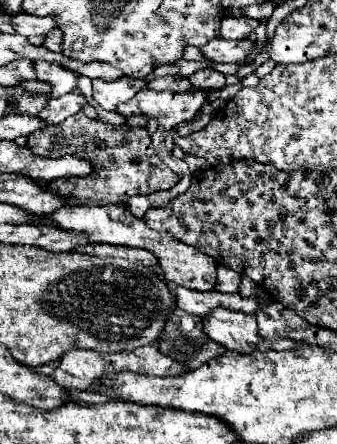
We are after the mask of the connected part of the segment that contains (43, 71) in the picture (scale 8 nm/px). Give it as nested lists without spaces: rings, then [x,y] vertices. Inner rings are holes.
[[[34,61],[34,65],[36,65],[38,79],[52,85],[52,97],[62,97],[64,93],[70,93],[72,89],[76,89],[76,81],[80,77],[78,73],[66,71],[64,67],[52,65],[46,61]]]

